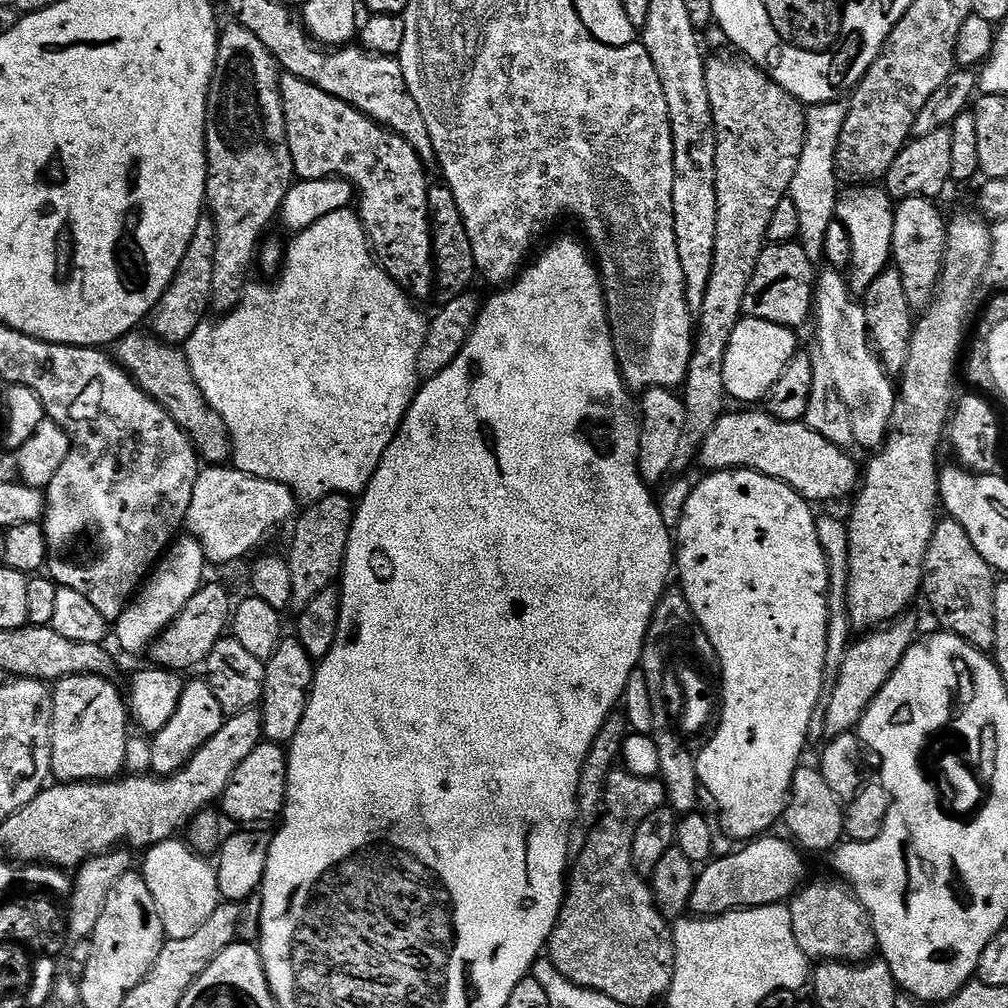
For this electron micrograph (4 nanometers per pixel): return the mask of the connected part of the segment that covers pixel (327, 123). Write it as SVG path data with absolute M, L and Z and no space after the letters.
M284 72L280 77L280 97L282 98L284 117L286 118L286 138L290 146L293 173L300 180L317 180L318 178L326 178L327 176L339 176L351 182L355 195L358 197L358 215L360 221L364 224L364 229L368 235L368 243L372 245L374 255L380 262L380 267L386 270L386 274L390 274L390 278L394 278L396 285L407 296L412 297L413 301L421 302L420 300L426 299L427 296L431 297L436 287L436 266L432 258L432 219L428 213L430 179L428 180L427 174L424 173L424 168L426 168L425 161L421 160L419 154L414 150L414 146L410 146L410 142L403 140L398 133L374 123L366 114L362 114L354 106L350 106L346 102L334 98L334 94L326 94L326 90L318 90L318 86L314 86L302 78L294 78L294 74L290 74L289 72Z

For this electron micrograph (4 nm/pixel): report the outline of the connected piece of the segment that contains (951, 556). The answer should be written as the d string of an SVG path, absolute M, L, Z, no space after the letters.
M951 518L939 521L930 538L930 546L924 559L923 599L928 599L932 612L941 629L953 632L979 652L988 654L996 646L994 626L994 590L998 583L997 573L974 550L974 542L966 535L966 530Z

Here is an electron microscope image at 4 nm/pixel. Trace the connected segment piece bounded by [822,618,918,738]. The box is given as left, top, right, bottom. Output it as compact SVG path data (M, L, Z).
M901 618L883 628L877 628L874 632L861 635L860 641L856 640L849 647L841 668L831 681L832 694L829 698L827 695L826 698L822 714L825 722L825 737L841 736L859 729L866 710L874 702L882 686L890 682L894 670L898 670L902 658L906 658L906 654L918 639L916 624L908 619Z

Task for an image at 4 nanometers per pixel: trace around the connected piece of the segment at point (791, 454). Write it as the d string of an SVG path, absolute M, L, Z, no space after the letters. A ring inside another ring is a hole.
M729 411L721 416L710 434L706 434L700 443L698 460L708 470L748 468L752 472L761 472L790 486L803 500L809 502L840 500L843 496L851 497L857 491L862 472L858 464L856 468L845 449L831 444L803 422L778 420L767 411L740 411L744 412Z

